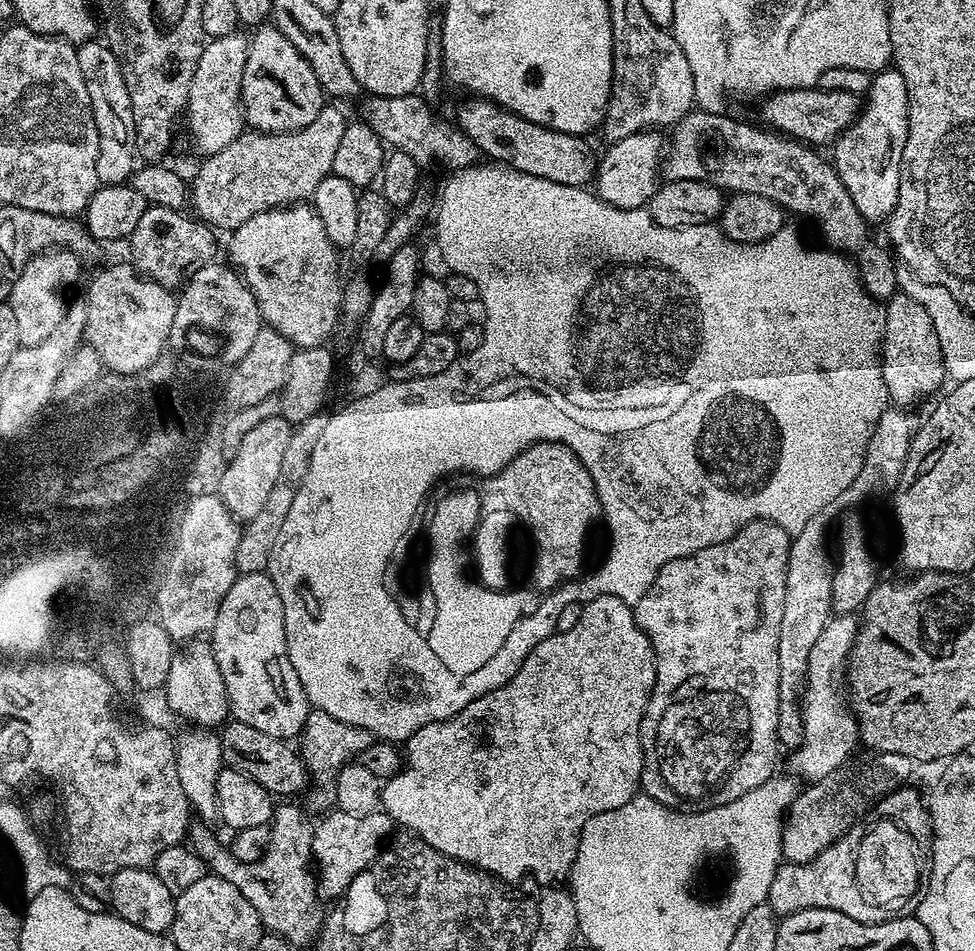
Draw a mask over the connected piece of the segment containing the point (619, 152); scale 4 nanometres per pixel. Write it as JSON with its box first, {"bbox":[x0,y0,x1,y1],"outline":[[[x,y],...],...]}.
{"bbox":[594,130,666,214],"outline":[[[649,130],[632,134],[630,138],[611,141],[608,153],[599,157],[594,177],[594,192],[609,209],[620,214],[643,209],[656,193],[662,180],[662,157],[666,152],[666,140],[659,131]]]}

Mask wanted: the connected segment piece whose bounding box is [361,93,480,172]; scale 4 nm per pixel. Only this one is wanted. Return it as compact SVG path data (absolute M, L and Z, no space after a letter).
M421 95L373 96L362 106L361 119L378 134L387 147L410 154L422 168L436 162L449 171L472 167L480 158L474 142L457 125L436 116Z

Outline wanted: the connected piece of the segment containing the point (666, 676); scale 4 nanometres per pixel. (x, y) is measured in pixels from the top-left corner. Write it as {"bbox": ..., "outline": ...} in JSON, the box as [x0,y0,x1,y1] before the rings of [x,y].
{"bbox":[634,520,792,810],"outline":[[[755,520],[742,530],[738,530],[729,540],[706,550],[698,550],[686,558],[666,562],[658,570],[650,590],[634,606],[638,626],[650,638],[656,655],[656,677],[654,690],[648,699],[646,714],[640,727],[640,741],[644,755],[644,769],[640,775],[643,795],[654,798],[662,806],[677,810],[703,810],[720,808],[723,804],[735,804],[743,801],[762,782],[771,780],[776,768],[776,748],[778,749],[778,706],[780,705],[780,687],[778,686],[778,630],[782,630],[782,606],[786,602],[786,570],[788,569],[788,551],[792,545],[790,534],[782,526],[769,520]]]}

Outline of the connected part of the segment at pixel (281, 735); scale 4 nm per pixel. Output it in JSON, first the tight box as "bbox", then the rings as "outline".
{"bbox":[210,571,310,741],"outline":[[[267,571],[237,575],[234,586],[230,586],[226,598],[222,598],[218,618],[210,633],[210,643],[214,650],[214,658],[218,662],[218,670],[222,670],[222,682],[226,682],[231,719],[246,722],[246,726],[254,726],[254,730],[262,730],[262,734],[270,734],[270,738],[291,741],[299,737],[304,731],[310,705],[308,696],[302,690],[302,682],[298,682],[294,666],[290,666],[286,650],[282,598],[278,598],[278,590]]]}

